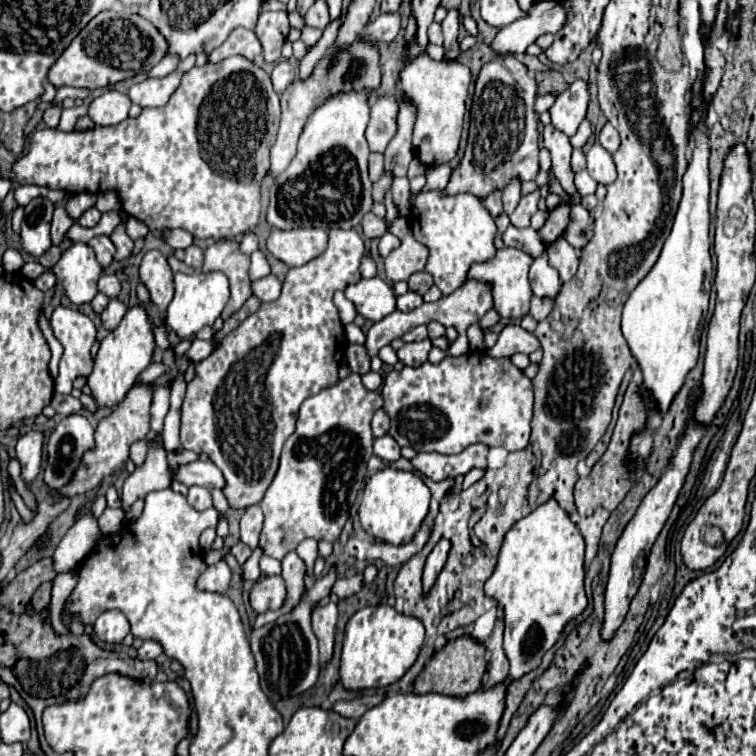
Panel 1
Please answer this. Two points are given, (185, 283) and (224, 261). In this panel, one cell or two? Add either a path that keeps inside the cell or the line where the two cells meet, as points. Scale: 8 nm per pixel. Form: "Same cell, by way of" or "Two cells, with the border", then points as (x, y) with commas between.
Two cells, with the border (202, 271), (223, 272), (229, 279), (230, 298), (221, 317)

